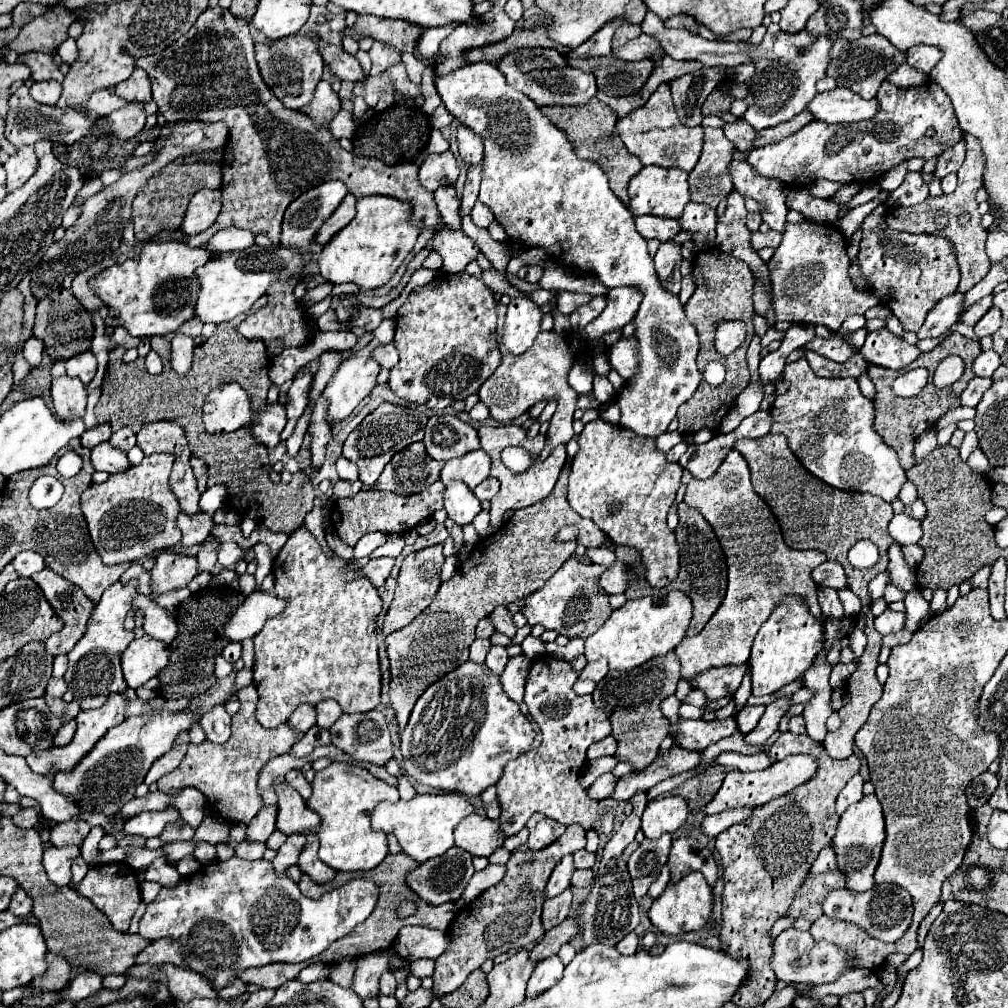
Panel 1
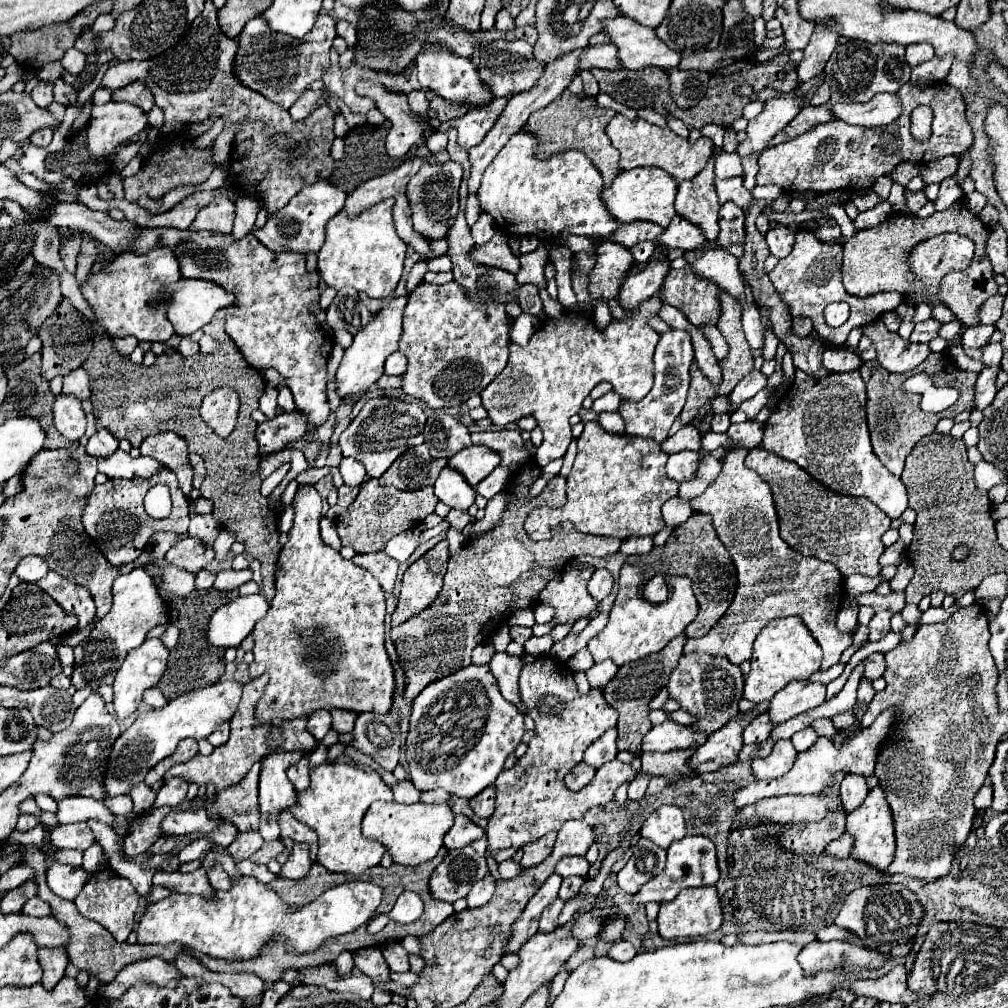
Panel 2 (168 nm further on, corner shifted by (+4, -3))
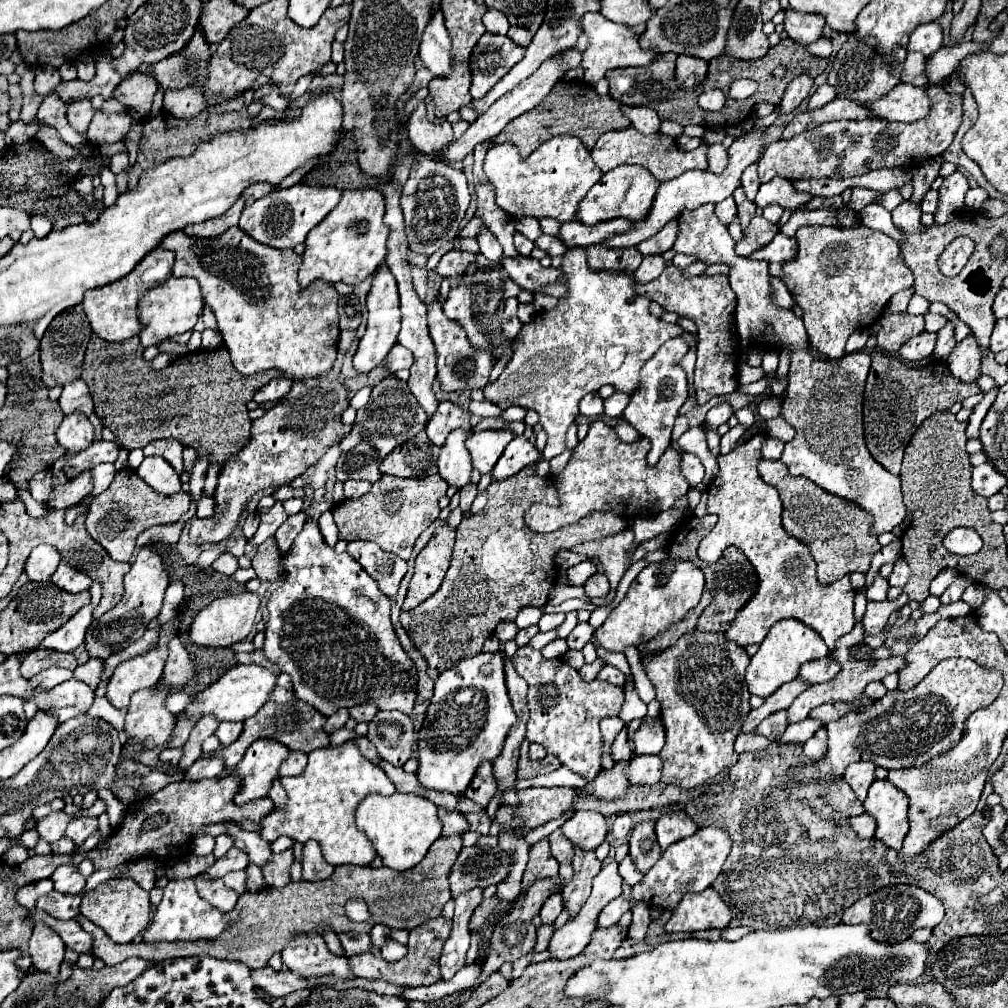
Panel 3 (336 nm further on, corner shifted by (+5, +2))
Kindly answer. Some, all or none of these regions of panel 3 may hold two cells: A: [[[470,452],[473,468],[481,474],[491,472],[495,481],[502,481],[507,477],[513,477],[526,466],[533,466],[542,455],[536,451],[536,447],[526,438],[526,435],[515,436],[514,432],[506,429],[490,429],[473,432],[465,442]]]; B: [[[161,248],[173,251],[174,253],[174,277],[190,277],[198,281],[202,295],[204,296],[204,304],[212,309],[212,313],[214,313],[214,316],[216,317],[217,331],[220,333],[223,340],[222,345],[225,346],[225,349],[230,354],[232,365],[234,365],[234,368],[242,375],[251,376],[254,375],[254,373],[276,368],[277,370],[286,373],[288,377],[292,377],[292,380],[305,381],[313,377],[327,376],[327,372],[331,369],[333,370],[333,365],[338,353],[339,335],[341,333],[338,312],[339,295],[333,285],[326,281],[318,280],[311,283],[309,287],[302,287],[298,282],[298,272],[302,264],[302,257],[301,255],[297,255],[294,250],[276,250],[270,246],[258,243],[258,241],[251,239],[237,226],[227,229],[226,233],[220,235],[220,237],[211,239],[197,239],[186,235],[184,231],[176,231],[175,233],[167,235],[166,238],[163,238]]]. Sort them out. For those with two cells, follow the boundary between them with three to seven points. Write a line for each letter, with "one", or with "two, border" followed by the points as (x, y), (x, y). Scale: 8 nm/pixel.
A: two, border (515, 436), (505, 446), (491, 471)
B: one

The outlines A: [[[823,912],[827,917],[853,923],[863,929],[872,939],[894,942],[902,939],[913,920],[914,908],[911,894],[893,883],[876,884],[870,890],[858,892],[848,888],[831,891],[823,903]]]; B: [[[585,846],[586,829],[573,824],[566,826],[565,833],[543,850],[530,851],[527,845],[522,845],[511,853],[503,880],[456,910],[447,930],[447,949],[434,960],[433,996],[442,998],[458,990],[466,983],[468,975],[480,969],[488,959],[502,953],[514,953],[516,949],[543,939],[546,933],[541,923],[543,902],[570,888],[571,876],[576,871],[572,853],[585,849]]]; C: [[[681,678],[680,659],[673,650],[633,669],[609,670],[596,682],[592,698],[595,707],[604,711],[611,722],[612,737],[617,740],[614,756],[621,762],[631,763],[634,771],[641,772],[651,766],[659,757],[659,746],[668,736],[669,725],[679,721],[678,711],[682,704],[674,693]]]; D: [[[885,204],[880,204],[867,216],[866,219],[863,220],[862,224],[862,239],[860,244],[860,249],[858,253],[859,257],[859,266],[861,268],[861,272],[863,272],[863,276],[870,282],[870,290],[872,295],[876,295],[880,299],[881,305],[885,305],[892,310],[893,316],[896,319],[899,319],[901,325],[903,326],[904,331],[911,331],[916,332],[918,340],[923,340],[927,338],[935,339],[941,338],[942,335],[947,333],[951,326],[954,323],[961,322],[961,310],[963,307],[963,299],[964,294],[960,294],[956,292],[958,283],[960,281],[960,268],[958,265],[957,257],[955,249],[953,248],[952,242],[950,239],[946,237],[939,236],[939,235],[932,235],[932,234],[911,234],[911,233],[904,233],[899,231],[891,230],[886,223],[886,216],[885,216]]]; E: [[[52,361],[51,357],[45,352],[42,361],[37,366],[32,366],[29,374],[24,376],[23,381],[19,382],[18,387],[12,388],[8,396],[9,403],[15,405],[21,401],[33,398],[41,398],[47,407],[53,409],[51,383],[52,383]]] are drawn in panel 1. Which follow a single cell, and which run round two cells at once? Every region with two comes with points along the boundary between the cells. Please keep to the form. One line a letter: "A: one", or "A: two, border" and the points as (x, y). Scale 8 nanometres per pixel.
A: one
B: two, border (571, 855), (567, 854), (552, 869), (544, 886), (543, 896), (545, 899)
C: two, border (673, 694), (670, 694), (660, 704), (662, 714), (670, 723)
D: two, border (956, 292), (944, 297), (926, 315), (916, 332)
E: one

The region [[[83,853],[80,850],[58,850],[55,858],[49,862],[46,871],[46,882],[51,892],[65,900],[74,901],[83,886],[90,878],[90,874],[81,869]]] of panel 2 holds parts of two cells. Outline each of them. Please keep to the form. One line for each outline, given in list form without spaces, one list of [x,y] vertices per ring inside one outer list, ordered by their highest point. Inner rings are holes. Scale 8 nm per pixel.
[[[58,850],[55,853],[55,858],[61,863],[66,863],[72,867],[82,867],[82,856],[83,853],[80,850]]]
[[[57,859],[49,862],[46,871],[46,882],[51,892],[65,900],[74,901],[90,874],[85,870],[61,863]]]

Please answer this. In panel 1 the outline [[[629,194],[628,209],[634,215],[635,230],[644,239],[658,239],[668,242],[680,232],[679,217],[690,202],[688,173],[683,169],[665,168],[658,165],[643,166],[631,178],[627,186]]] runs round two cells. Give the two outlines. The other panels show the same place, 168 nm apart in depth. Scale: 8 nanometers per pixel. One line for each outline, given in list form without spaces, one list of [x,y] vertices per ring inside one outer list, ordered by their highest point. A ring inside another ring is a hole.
[[[658,165],[643,166],[641,171],[629,181],[627,191],[628,209],[634,217],[658,216],[679,219],[684,207],[690,202],[688,173],[678,168],[665,168]]]
[[[658,216],[634,217],[635,230],[644,239],[658,239],[660,242],[668,242],[680,232],[678,219]]]

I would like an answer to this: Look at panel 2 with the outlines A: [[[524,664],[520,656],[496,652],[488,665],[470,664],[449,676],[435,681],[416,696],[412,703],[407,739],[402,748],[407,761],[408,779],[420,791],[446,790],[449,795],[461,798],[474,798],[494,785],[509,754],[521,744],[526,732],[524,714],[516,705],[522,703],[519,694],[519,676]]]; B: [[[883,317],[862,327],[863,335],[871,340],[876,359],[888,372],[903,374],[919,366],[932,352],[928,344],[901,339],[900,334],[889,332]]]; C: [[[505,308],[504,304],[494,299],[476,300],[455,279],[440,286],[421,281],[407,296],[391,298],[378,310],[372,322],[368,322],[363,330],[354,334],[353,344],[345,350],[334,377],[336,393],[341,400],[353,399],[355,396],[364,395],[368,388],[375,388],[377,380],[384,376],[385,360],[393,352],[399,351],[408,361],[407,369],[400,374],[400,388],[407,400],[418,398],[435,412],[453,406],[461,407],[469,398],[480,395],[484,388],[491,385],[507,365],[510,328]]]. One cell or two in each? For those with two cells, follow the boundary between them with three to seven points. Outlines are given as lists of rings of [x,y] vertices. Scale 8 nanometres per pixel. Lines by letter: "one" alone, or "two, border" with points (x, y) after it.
A: two, border (488, 665), (499, 692), (515, 705)
B: one
C: two, border (407, 296), (401, 316), (402, 330), (397, 342), (398, 350)

